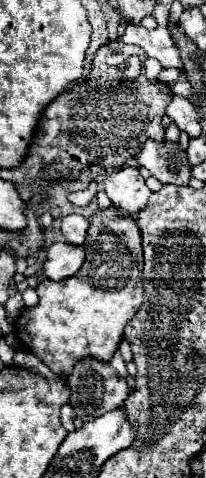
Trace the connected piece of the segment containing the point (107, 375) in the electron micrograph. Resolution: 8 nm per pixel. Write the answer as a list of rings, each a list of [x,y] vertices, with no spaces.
[[[94,357],[80,359],[74,365],[72,373],[68,375],[66,385],[72,391],[70,405],[76,409],[76,417],[80,417],[82,421],[90,421],[94,417],[104,415],[106,411],[122,407],[124,401],[126,401],[126,397],[130,395],[130,387],[126,383],[126,379],[120,377],[110,363],[106,363],[106,361],[94,361]]]

